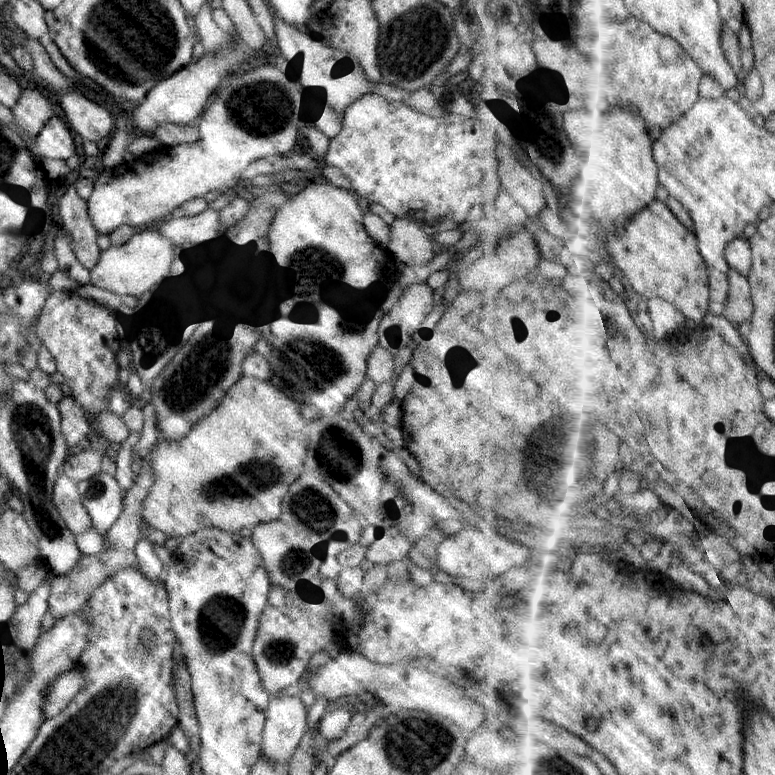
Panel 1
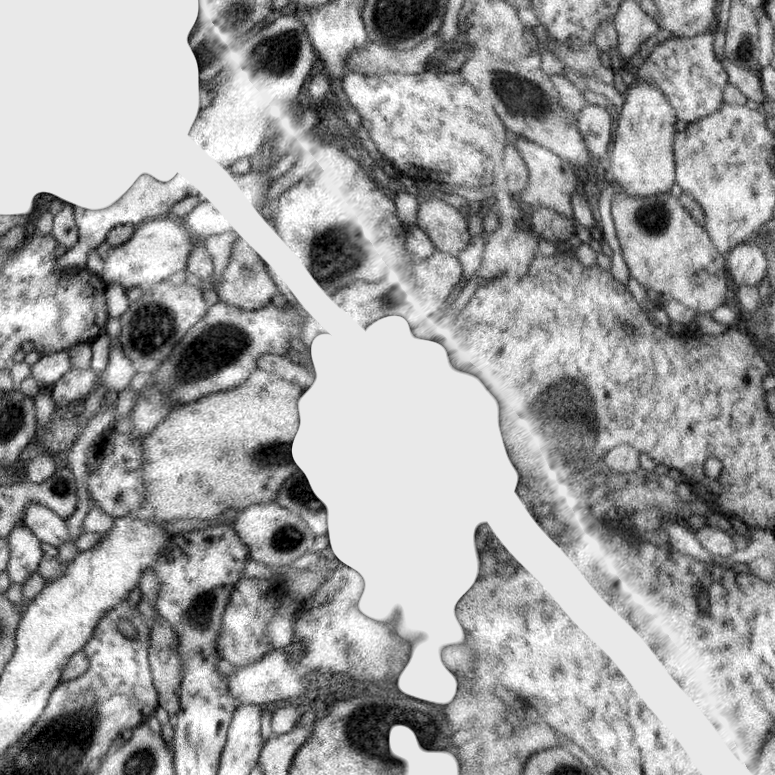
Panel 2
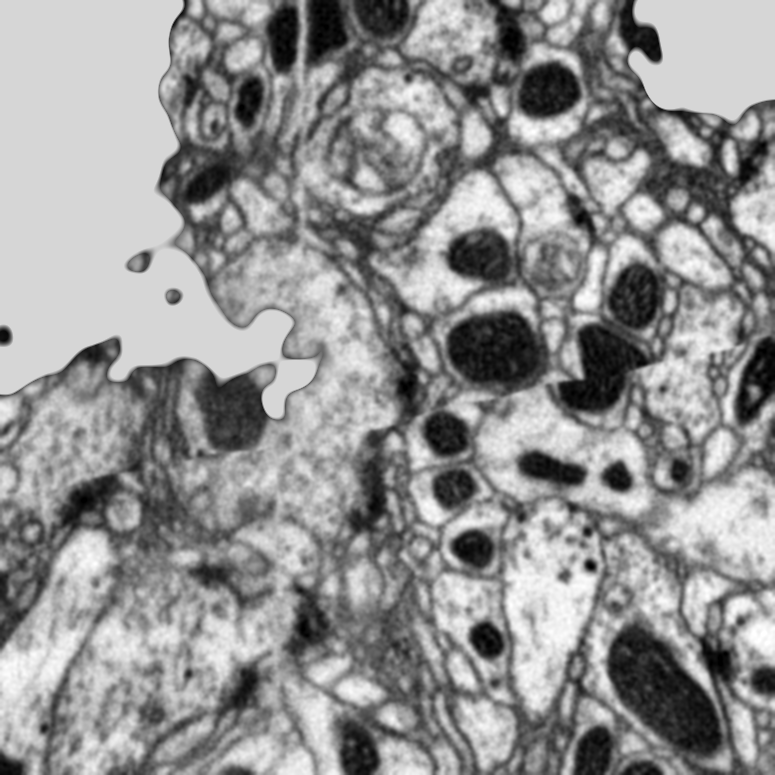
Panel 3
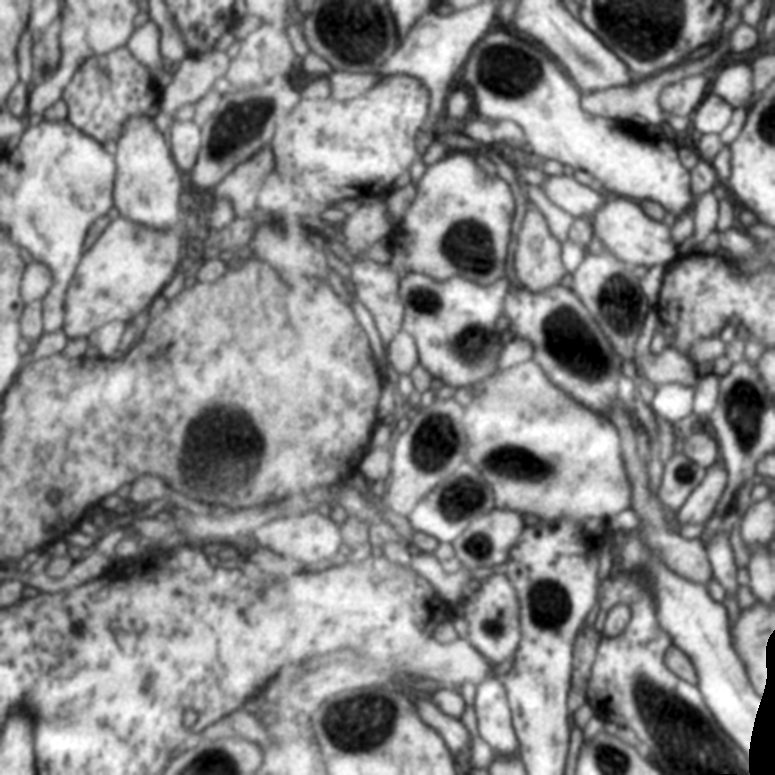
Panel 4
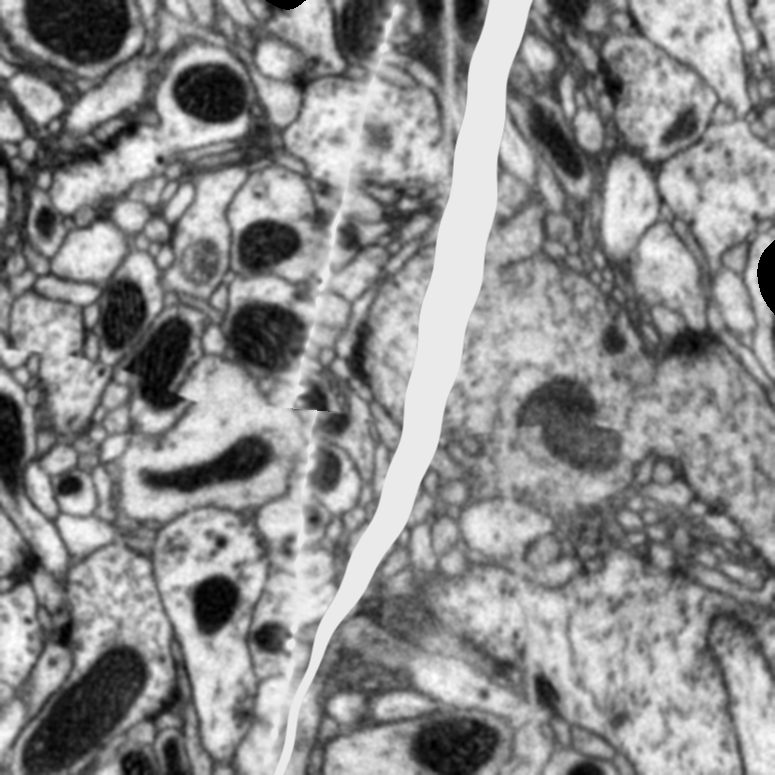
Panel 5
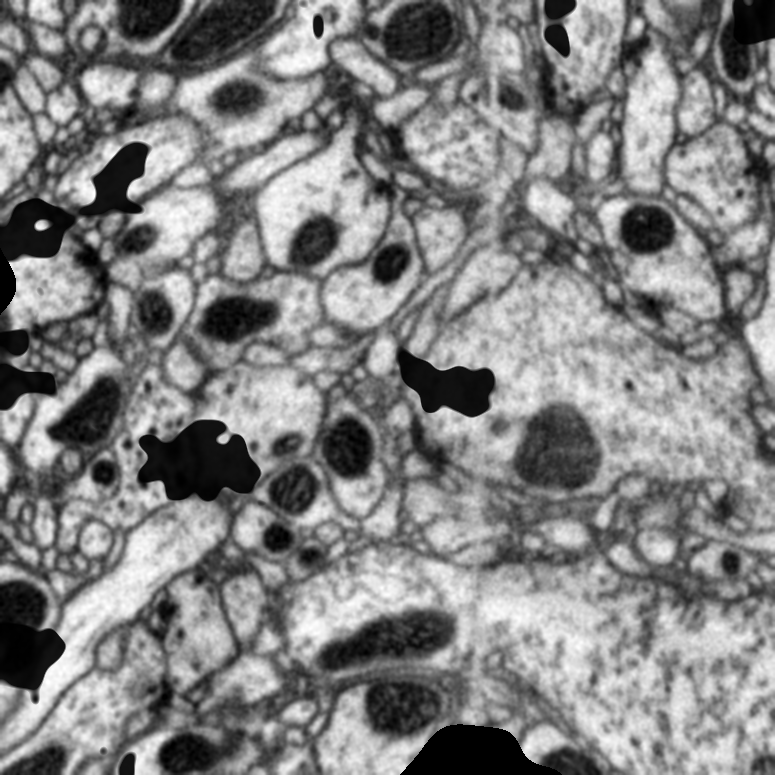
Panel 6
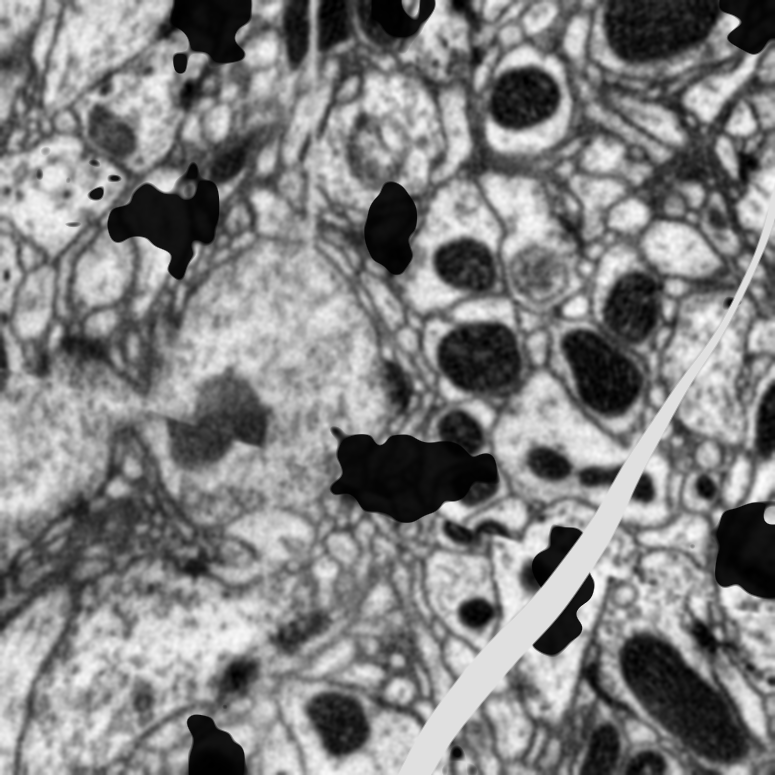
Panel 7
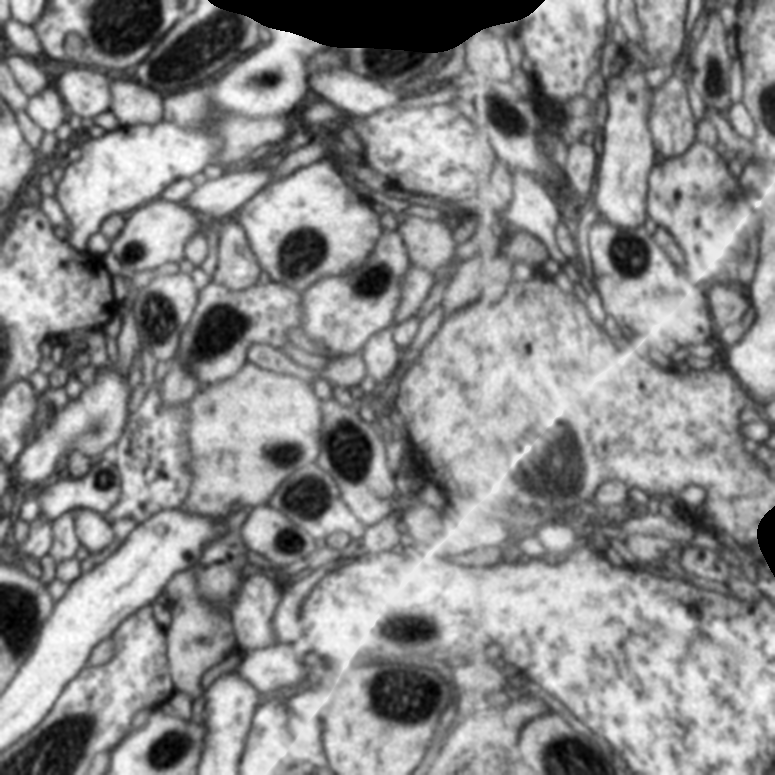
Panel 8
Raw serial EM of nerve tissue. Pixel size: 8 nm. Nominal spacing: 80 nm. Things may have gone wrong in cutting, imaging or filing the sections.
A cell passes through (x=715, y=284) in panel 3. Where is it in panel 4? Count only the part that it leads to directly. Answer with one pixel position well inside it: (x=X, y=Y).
(x=624, y=226)

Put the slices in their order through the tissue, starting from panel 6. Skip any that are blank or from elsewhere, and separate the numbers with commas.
6, 8, 2, 4, 1, 5, 7, 3

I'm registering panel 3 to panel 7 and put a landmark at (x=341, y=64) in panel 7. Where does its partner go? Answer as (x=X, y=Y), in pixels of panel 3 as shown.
(x=333, y=67)

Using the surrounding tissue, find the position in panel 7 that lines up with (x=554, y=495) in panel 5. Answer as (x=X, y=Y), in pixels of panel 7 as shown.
(x=225, y=502)

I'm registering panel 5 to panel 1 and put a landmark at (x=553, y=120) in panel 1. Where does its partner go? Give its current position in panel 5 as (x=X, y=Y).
(x=566, y=124)

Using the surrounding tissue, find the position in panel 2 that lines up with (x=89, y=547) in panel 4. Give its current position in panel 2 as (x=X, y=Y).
(x=683, y=522)

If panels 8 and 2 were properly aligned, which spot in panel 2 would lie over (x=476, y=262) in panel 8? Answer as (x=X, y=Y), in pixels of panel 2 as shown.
(x=500, y=246)

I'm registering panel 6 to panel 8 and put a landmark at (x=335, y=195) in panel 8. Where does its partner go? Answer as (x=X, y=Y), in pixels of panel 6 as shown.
(x=351, y=180)

